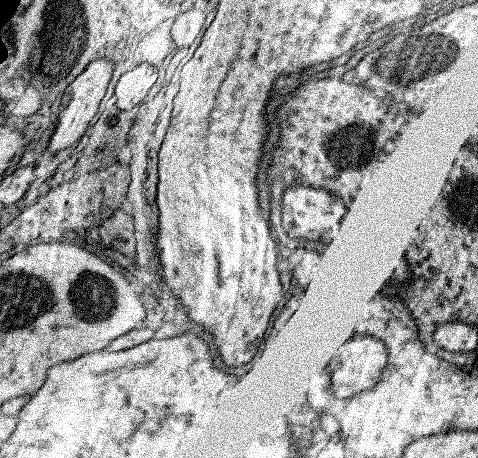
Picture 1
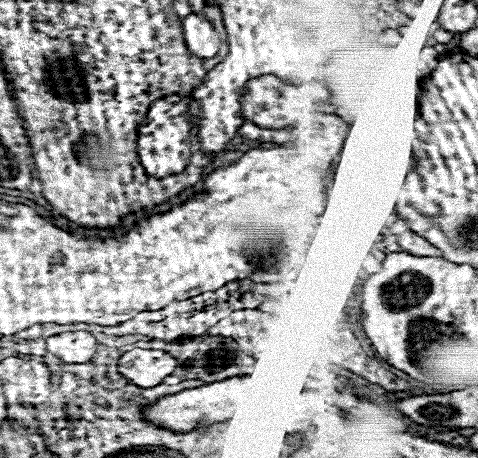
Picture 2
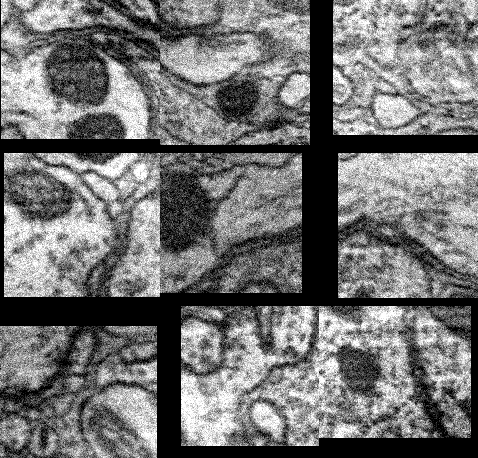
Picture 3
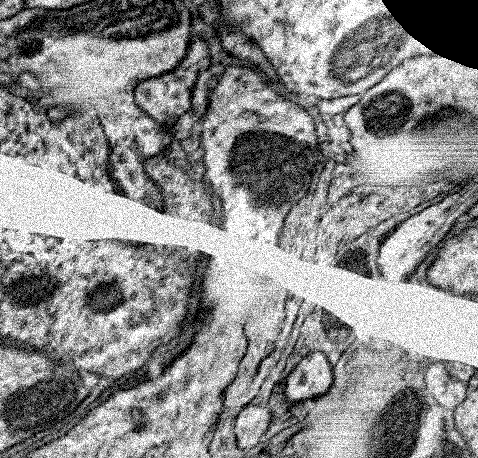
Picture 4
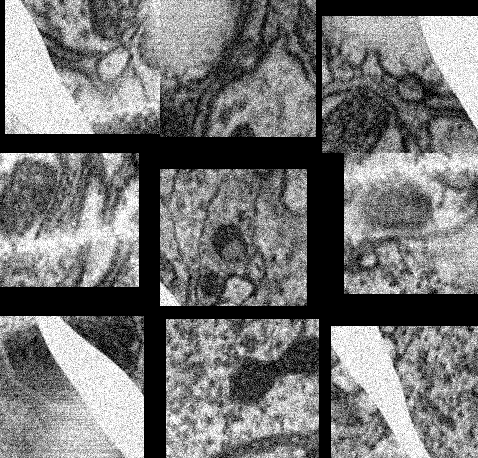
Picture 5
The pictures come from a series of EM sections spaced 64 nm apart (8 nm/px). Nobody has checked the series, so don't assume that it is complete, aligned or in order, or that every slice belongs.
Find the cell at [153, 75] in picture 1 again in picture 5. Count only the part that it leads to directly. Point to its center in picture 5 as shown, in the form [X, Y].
[237, 290]

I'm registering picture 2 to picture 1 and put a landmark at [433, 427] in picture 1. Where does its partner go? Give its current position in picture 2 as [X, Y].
[285, 0]

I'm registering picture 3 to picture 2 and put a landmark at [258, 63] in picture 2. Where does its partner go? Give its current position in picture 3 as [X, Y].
[207, 387]

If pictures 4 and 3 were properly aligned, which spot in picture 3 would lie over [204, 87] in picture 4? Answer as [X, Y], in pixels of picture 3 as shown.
[139, 346]

